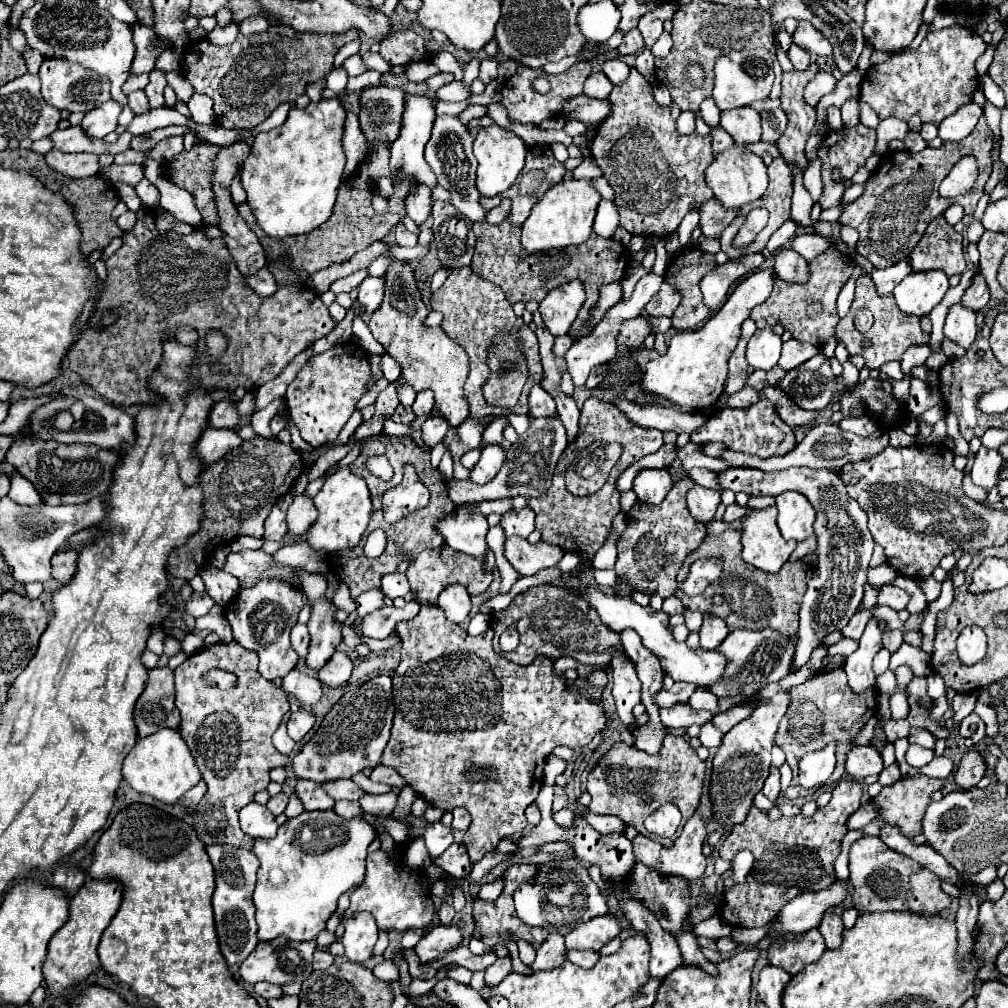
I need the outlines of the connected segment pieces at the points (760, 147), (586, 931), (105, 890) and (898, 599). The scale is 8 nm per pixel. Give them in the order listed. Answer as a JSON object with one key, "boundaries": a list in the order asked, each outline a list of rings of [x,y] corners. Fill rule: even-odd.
{"boundaries":[[[[758,141],[758,143],[752,143],[752,145],[746,145],[746,149],[750,149],[752,153],[756,155],[764,155],[764,153],[770,153],[772,157],[780,157],[780,151],[776,145],[772,143],[764,143],[764,141]]],[[[600,915],[590,921],[580,923],[576,929],[572,929],[566,939],[566,949],[592,949],[600,951],[610,939],[620,935],[622,927],[612,915]]],[[[88,879],[82,889],[70,899],[70,913],[68,921],[54,933],[54,937],[48,943],[48,955],[44,961],[44,983],[46,993],[56,995],[66,989],[70,989],[74,983],[82,983],[90,973],[94,973],[100,967],[98,961],[98,941],[102,937],[102,931],[108,927],[110,919],[118,911],[122,899],[122,889],[116,881],[96,881]]],[[[882,585],[878,587],[878,599],[876,599],[876,605],[888,605],[896,611],[904,609],[908,603],[908,595],[906,591],[894,587],[894,585]]]]}

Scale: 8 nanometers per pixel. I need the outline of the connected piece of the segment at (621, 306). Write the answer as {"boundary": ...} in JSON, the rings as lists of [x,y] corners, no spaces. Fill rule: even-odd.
{"boundary":[[[648,273],[646,277],[642,277],[638,283],[636,283],[636,289],[632,293],[632,297],[628,301],[620,301],[616,303],[610,313],[598,323],[598,329],[594,329],[594,333],[590,333],[588,337],[582,337],[578,341],[574,341],[574,345],[570,347],[570,351],[566,353],[566,365],[568,365],[568,373],[572,375],[572,381],[576,387],[582,387],[588,379],[588,373],[596,367],[596,365],[602,365],[604,359],[610,361],[614,355],[616,355],[616,333],[618,333],[618,325],[624,321],[624,319],[632,319],[632,317],[638,317],[644,309],[644,305],[652,299],[654,293],[658,293],[660,285],[662,285],[662,277],[654,275],[654,273]]]}

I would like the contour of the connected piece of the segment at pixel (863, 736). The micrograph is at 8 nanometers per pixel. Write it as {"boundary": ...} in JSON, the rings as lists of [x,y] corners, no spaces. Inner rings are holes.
{"boundary":[[[876,716],[871,717],[868,725],[866,725],[866,729],[862,729],[862,733],[860,733],[860,737],[858,737],[858,745],[870,745],[870,741],[872,741],[874,737],[874,727],[876,723]]]}

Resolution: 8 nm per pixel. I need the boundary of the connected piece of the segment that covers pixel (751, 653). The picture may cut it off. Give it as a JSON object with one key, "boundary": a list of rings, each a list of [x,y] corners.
{"boundary":[[[740,629],[740,631],[730,631],[728,637],[716,647],[718,653],[726,657],[726,667],[722,673],[722,679],[718,679],[714,685],[708,687],[718,699],[726,697],[736,697],[736,695],[754,695],[762,685],[780,681],[788,671],[790,671],[790,661],[794,647],[788,637],[780,635],[778,631],[764,629],[764,631],[750,631],[750,629]]]}

